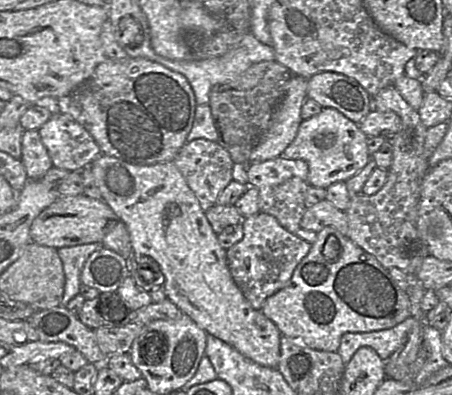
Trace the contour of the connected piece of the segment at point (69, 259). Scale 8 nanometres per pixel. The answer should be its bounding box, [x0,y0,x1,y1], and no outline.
[57,242,104,307]

